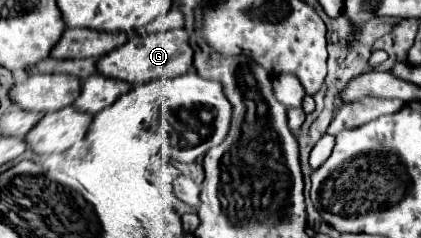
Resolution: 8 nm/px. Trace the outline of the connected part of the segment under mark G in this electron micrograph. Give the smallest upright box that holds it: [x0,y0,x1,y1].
[99,29,193,85]

